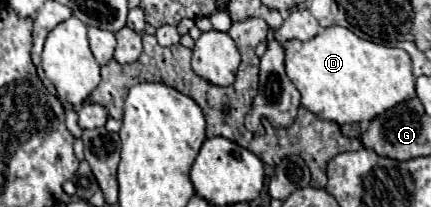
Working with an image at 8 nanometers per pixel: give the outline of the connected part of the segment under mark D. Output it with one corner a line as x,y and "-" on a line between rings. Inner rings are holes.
329,26
313,40
287,40
283,46
287,76
301,94
301,106
321,120
337,124
371,122
391,106
415,96
415,76
405,50
363,40
343,26

